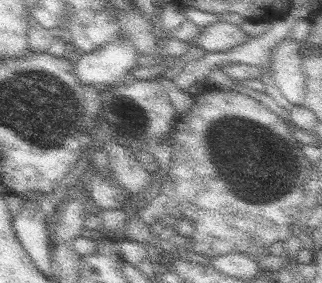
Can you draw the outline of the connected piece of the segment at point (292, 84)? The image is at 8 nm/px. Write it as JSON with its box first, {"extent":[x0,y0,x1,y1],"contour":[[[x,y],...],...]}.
{"extent":[272,34,306,106],"contour":[[[290,34],[272,50],[272,78],[288,102],[294,106],[304,102],[306,82],[300,58],[300,42],[292,40]]]}

